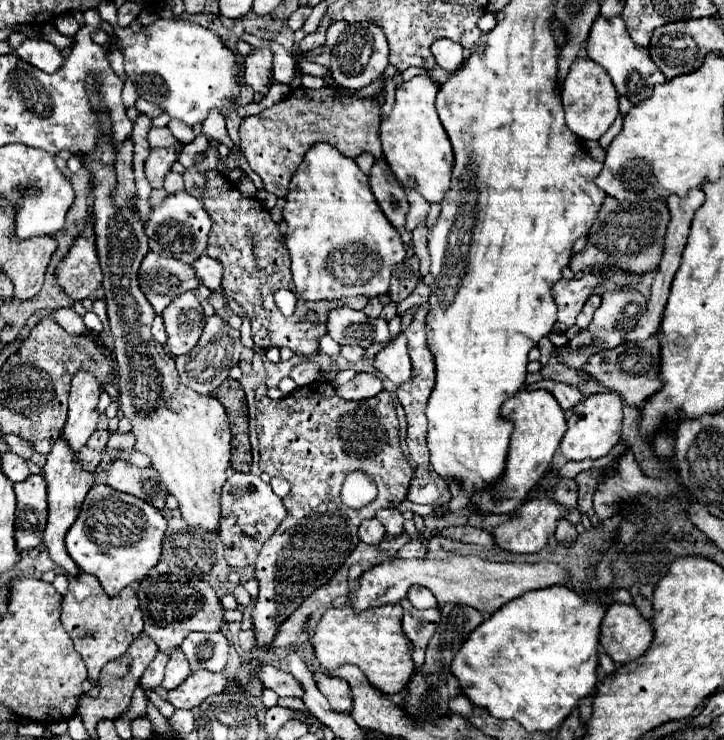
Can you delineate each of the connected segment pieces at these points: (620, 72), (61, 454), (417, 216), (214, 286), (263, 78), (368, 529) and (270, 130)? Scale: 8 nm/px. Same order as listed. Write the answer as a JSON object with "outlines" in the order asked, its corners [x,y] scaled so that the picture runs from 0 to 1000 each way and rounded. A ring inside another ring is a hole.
{"outlines":[[[[826,20],[818,31],[815,47],[812,47],[812,58],[809,58],[809,69],[812,77],[818,82],[823,82],[826,88],[831,88],[840,101],[845,104],[845,112],[851,118],[851,123],[862,131],[867,131],[873,139],[884,139],[887,134],[895,134],[895,128],[901,128],[901,120],[906,112],[917,112],[920,104],[917,99],[906,91],[906,85],[901,85],[895,66],[881,64],[865,39],[865,31],[859,23],[845,23],[837,26],[831,20]]],[[[88,591],[77,593],[77,599],[66,615],[66,626],[58,631],[58,636],[61,636],[61,647],[66,653],[66,709],[61,715],[61,736],[66,739],[69,755],[77,764],[83,764],[94,777],[108,777],[110,769],[105,766],[105,761],[99,758],[99,753],[94,750],[94,745],[88,739],[88,723],[91,723],[94,712],[105,704],[105,696],[110,691],[110,682],[113,682],[119,666],[130,655],[130,642],[113,631],[108,612],[94,604],[94,596]]],[[[561,255],[561,266],[566,272],[566,285],[564,285],[564,293],[561,293],[561,312],[569,312],[575,309],[577,304],[586,304],[588,301],[588,291],[591,291],[591,282],[594,282],[594,274],[588,274],[572,255]]],[[[279,345],[265,355],[265,364],[271,366],[271,374],[276,377],[276,382],[282,382],[290,393],[304,393],[304,380],[307,380],[304,353],[296,353],[287,345]]],[[[373,64],[351,66],[337,80],[337,101],[340,101],[340,115],[367,128],[376,115],[376,66]]],[[[508,701],[508,704],[503,704],[503,707],[497,709],[494,723],[497,723],[497,728],[500,728],[503,734],[508,734],[508,736],[522,736],[522,734],[530,728],[533,718],[530,718],[530,712],[528,712],[525,704]]],[[[412,118],[387,139],[376,142],[359,155],[340,158],[334,164],[334,207],[343,215],[348,231],[356,234],[365,245],[365,255],[378,261],[381,266],[395,266],[409,226],[417,220],[420,207],[434,193],[456,193],[483,215],[492,215],[500,207],[514,207],[519,218],[528,215],[530,209],[525,204],[525,191],[519,188],[517,161],[519,169],[525,169],[528,142],[522,139],[522,128],[492,131],[467,118],[445,118],[436,123]]]]}

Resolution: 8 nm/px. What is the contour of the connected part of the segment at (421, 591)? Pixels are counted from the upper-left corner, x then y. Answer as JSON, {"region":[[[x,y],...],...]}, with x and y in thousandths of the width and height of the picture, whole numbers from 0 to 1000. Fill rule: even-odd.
{"region":[[[580,791],[566,793],[566,799],[564,799],[561,807],[564,807],[564,812],[566,812],[572,820],[577,820],[577,823],[594,823],[594,820],[602,820],[602,818],[605,818],[602,807],[599,807],[591,796],[586,796],[586,793],[580,793]]]}

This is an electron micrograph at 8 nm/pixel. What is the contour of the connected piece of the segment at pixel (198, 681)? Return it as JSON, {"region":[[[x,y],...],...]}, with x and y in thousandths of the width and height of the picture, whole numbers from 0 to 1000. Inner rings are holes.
{"region":[[[273,907],[265,909],[249,928],[232,934],[229,945],[240,953],[240,958],[268,958],[290,939],[307,936],[315,928],[315,920],[312,909],[293,912],[290,907]]]}

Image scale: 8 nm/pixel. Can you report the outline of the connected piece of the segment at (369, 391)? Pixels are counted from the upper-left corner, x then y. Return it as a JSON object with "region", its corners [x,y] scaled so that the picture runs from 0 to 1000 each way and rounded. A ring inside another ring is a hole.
{"region":[[[494,504],[486,515],[470,520],[467,534],[481,542],[500,542],[522,534],[528,528],[528,515],[517,504]]]}

